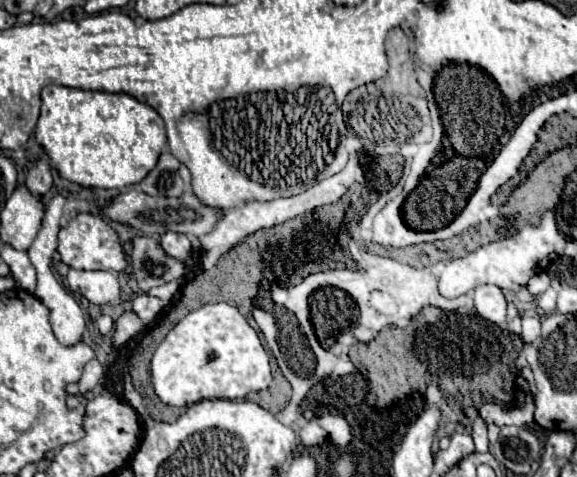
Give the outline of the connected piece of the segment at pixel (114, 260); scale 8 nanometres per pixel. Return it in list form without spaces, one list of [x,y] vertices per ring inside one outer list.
[[[78,213],[76,217],[72,217],[58,233],[58,253],[60,261],[70,265],[72,269],[112,269],[118,273],[126,269],[126,259],[118,235],[100,215]]]

